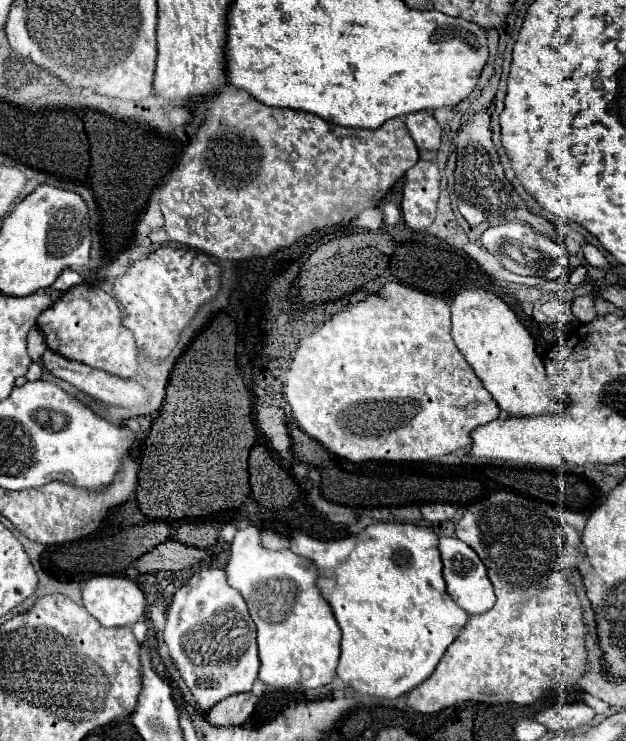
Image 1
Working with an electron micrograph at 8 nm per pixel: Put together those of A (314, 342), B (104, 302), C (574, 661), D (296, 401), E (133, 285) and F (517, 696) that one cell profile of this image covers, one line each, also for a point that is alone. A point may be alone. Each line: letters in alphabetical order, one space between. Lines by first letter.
A D
B
C F
E

